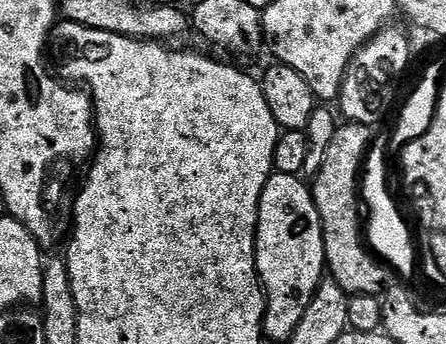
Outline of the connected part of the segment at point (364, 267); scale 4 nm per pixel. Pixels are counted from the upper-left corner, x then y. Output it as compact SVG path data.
M354 121L338 124L324 156L323 165L312 178L313 202L319 211L325 244L325 264L328 276L343 291L350 295L384 294L387 285L385 269L380 260L367 248L363 240L363 213L359 207L359 178L363 173L363 162L374 141L374 130Z

